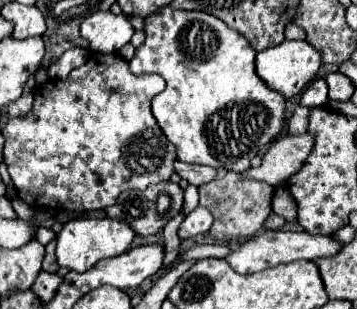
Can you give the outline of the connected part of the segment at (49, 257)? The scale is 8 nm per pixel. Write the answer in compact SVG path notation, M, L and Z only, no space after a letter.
M55 238L45 246L43 270L45 270L45 272L57 272L57 270L59 270L59 264L57 264L57 258L55 258Z

